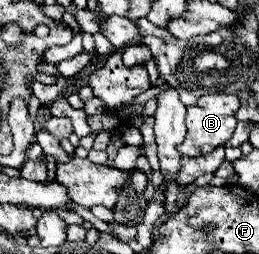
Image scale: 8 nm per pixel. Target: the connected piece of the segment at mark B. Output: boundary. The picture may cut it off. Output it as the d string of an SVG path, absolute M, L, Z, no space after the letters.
M216 93L200 97L196 105L188 107L188 135L180 145L180 153L198 157L224 145L236 129L238 119L234 113L238 107L238 95Z

